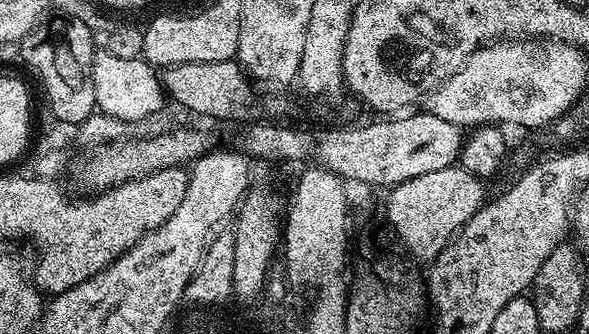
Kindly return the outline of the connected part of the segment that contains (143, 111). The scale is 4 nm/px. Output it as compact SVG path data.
M98 52L93 58L93 78L97 109L118 123L145 121L167 105L167 94L158 70L141 57L119 59L119 55Z

